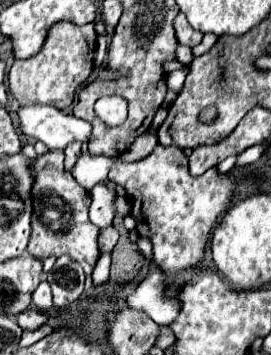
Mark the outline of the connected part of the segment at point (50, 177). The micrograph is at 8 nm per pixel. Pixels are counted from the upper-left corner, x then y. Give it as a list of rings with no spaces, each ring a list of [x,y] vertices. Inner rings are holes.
[[[47,151],[39,155],[35,161],[31,161],[33,219],[31,219],[31,239],[27,251],[37,259],[47,259],[49,255],[55,257],[69,255],[83,267],[85,275],[89,277],[99,259],[97,249],[99,227],[89,221],[89,205],[91,205],[89,191],[83,189],[71,173],[65,173],[63,157],[65,157],[63,151]]]

